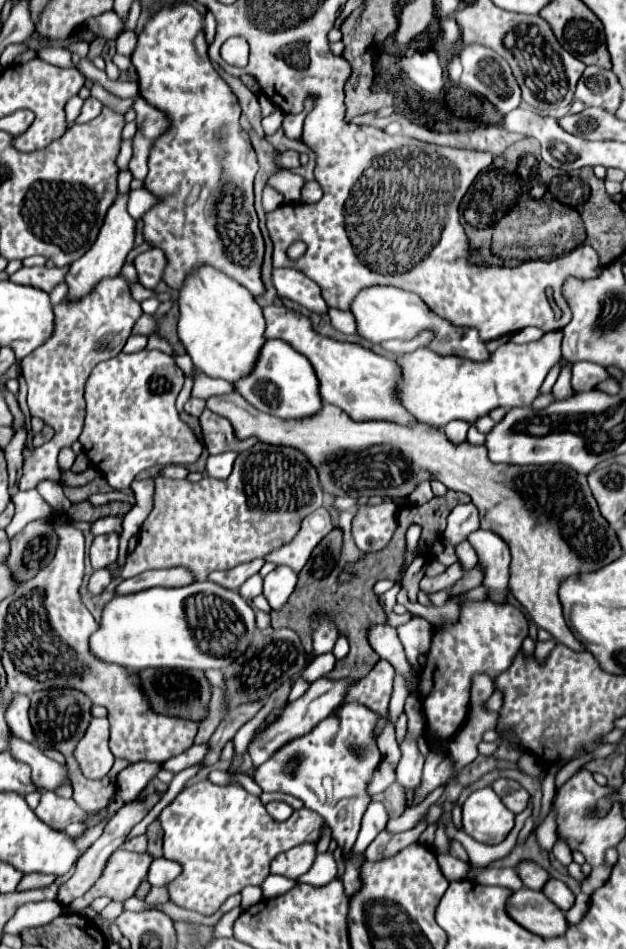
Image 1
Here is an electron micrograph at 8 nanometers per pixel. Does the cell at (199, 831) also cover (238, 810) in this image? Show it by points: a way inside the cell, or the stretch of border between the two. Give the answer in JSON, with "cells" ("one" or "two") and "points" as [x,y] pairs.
{"cells":"one","points":[[215,826]]}

